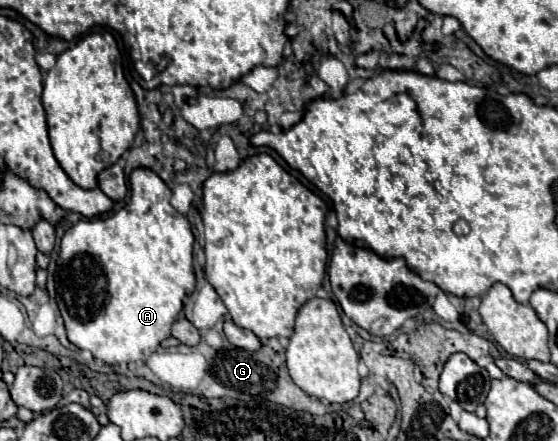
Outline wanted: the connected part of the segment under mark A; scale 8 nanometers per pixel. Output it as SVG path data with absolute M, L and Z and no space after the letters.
M134 169L128 177L130 181L130 201L118 209L116 213L108 215L108 217L98 217L98 219L80 219L76 225L72 225L62 241L60 241L60 253L58 253L58 259L56 259L56 303L58 303L58 309L62 313L62 319L64 319L64 325L66 325L66 333L68 333L68 339L78 347L78 349L86 349L90 351L96 359L108 363L108 365L120 365L120 363L134 363L134 361L146 361L160 345L162 339L170 337L170 327L172 323L176 321L176 317L180 315L182 311L182 301L191 290L194 290L196 286L196 277L193 269L192 252L194 245L194 235L190 231L190 223L188 219L178 213L170 199L172 199L172 189L156 175L156 173L150 173L150 169Z

